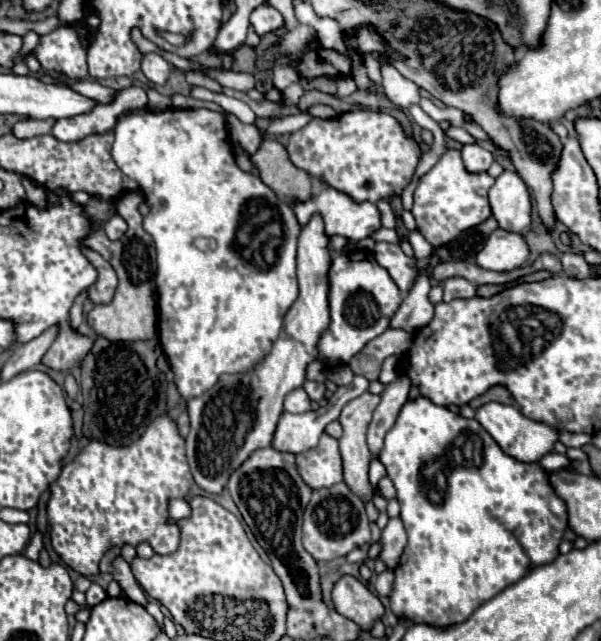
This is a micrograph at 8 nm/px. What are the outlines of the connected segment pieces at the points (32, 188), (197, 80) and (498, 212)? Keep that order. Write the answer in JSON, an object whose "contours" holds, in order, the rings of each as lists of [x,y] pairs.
{"contours":[[[[22,178],[22,184],[24,184],[24,190],[26,190],[26,200],[30,206],[36,206],[40,210],[44,210],[46,206],[46,200],[44,200],[44,190],[40,190],[40,184],[36,184],[34,180],[30,178]]],[[[186,72],[186,82],[194,84],[194,86],[204,86],[204,88],[208,88],[212,92],[222,92],[222,86],[216,80],[212,80],[212,78],[208,78],[208,76],[200,74],[200,72]]],[[[504,170],[496,178],[496,184],[490,188],[488,200],[492,216],[496,218],[502,230],[512,230],[520,236],[524,236],[530,230],[532,202],[526,184],[516,172]]]]}

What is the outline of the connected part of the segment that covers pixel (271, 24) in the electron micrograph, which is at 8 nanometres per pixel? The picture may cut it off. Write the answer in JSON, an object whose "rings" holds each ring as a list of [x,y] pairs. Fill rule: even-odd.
{"rings":[[[260,4],[250,12],[250,24],[262,36],[262,34],[268,34],[270,30],[282,26],[282,18],[276,18],[276,10],[272,6]]]}

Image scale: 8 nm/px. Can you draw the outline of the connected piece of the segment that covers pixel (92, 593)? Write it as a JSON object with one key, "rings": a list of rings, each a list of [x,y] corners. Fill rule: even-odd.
{"rings":[[[92,582],[90,590],[88,590],[88,606],[96,606],[96,604],[100,604],[100,602],[106,600],[106,598],[108,598],[108,594],[106,594],[98,584]]]}

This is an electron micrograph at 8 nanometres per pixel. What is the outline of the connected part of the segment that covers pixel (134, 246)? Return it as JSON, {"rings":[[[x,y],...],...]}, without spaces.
{"rings":[[[128,192],[118,200],[118,214],[128,222],[128,232],[122,240],[108,240],[106,234],[98,224],[92,226],[90,234],[84,238],[84,244],[96,252],[100,252],[116,270],[118,274],[118,288],[110,304],[94,306],[92,312],[86,316],[90,328],[100,334],[102,338],[108,338],[112,342],[136,342],[136,340],[152,340],[156,338],[158,330],[158,308],[156,308],[156,248],[152,244],[152,238],[142,228],[142,216],[138,212],[138,206],[144,202],[140,192]]]}

